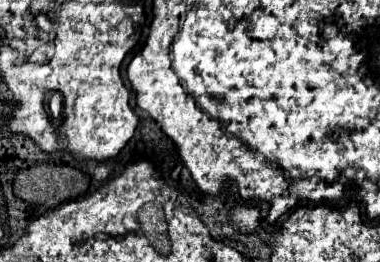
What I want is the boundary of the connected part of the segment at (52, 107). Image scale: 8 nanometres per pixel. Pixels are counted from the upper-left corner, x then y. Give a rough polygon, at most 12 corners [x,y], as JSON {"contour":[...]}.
{"contour":[[51,94],[49,114],[51,120],[61,120],[63,110],[61,94]]}

